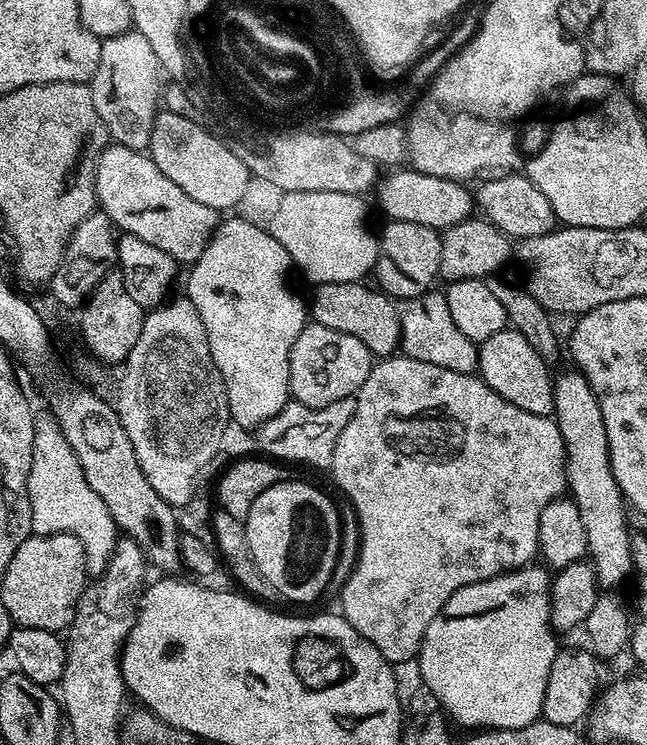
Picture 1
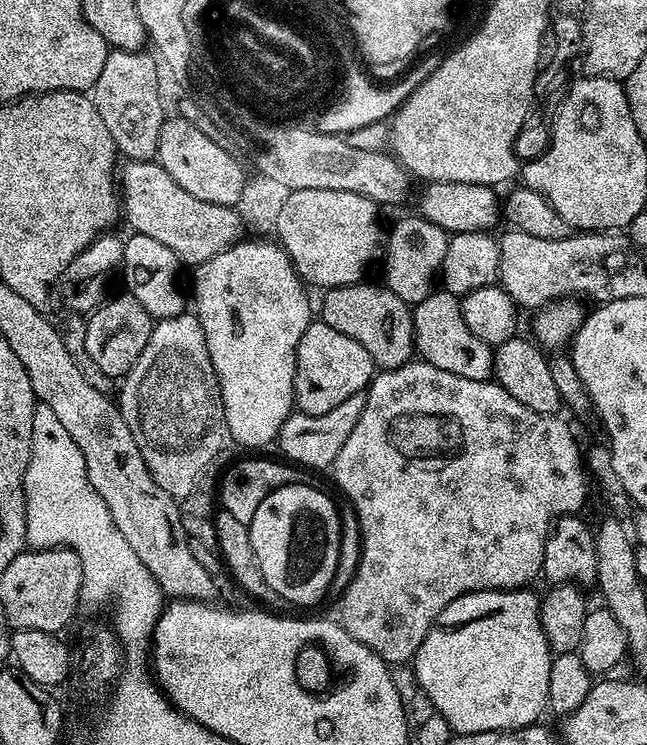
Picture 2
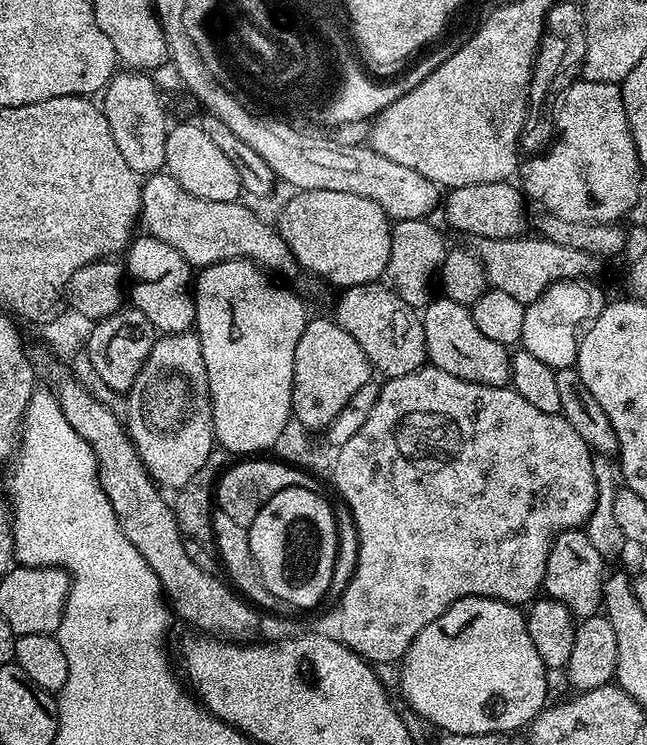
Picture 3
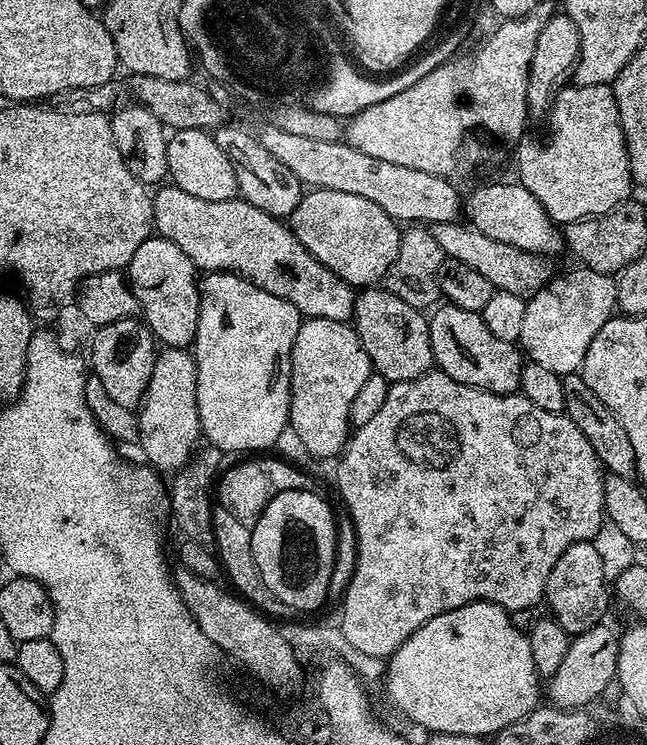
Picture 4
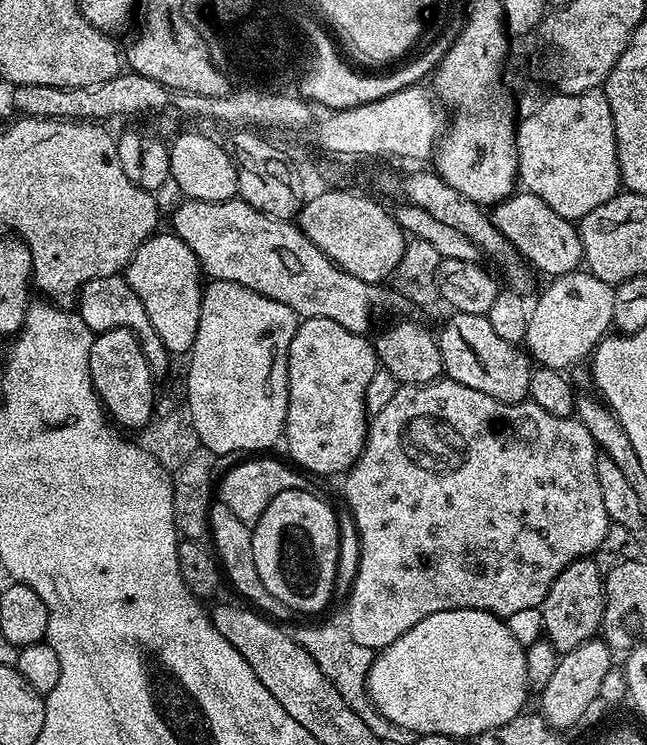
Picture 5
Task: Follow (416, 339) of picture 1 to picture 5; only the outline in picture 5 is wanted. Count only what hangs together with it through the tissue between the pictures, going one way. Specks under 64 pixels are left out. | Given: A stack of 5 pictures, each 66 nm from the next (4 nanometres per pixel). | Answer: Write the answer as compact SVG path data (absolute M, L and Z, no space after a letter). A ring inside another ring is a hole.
M452 312L449 317L449 320L444 324L444 329L438 332L444 376L462 386L470 386L470 390L478 390L478 394L486 394L503 404L518 404L527 401L528 391L530 390L530 374L534 367L529 353L519 344L505 342L491 328L487 316Z

